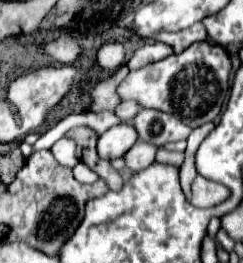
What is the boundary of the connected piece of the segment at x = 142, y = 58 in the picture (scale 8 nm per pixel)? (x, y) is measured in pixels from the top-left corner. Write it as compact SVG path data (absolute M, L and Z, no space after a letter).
M162 42L144 44L144 46L138 48L138 50L134 52L134 56L128 60L128 68L130 68L130 70L138 70L138 68L142 68L142 66L146 66L146 64L150 64L150 62L158 62L158 60L170 56L170 54L172 54L172 48L166 46L166 44L162 44Z

